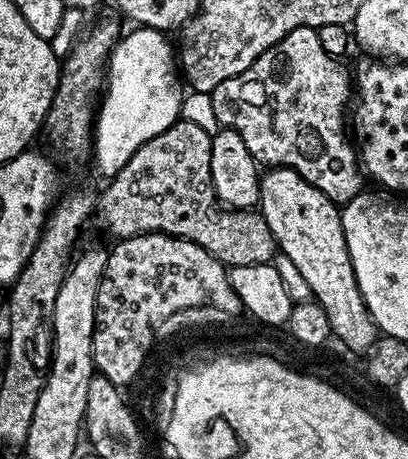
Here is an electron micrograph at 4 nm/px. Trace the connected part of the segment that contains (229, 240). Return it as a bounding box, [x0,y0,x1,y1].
[96,117,276,269]

